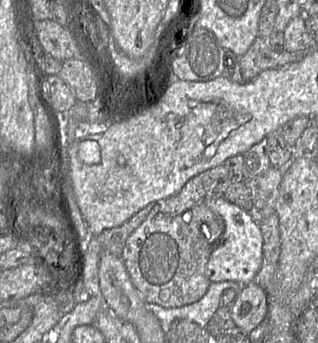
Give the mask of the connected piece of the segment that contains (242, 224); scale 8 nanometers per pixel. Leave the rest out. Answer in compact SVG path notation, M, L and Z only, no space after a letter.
M207 195L203 203L221 216L225 224L224 232L207 262L207 278L210 282L236 281L240 285L253 282L263 261L263 236L259 224L247 211L222 197Z

